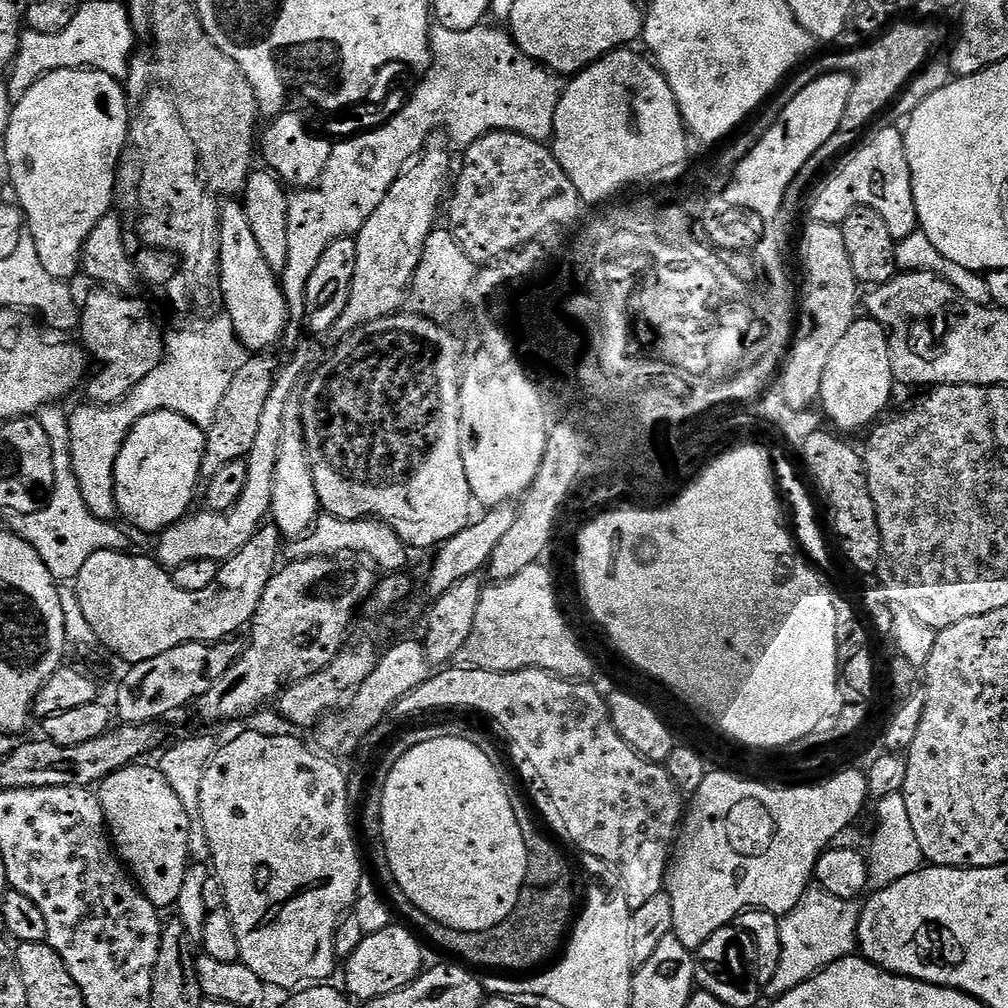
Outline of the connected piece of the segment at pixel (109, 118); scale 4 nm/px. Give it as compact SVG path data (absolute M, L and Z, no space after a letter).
M63 68L57 72L47 72L42 79L34 82L34 86L30 86L30 90L26 90L21 100L15 101L12 120L2 137L5 142L6 158L9 159L9 178L18 192L19 205L23 208L26 217L26 231L34 238L34 243L38 248L38 259L46 268L47 273L55 279L67 282L72 280L71 276L80 268L80 254L84 251L84 243L90 230L98 226L102 217L109 215L111 208L108 207L111 206L112 195L116 192L116 167L120 164L120 155L123 154L124 143L128 140L128 127L130 127L130 121L125 85L119 80L110 78L110 74L93 72L87 68Z

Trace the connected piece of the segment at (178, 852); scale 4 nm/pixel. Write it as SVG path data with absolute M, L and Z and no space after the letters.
M137 762L126 768L119 768L98 785L100 805L104 811L104 822L109 837L116 849L117 856L126 865L131 877L136 881L141 892L157 910L165 910L184 892L184 879L188 876L188 831L190 818L186 818L186 810L178 794L174 794L174 786L166 782L159 767L147 768L147 763Z

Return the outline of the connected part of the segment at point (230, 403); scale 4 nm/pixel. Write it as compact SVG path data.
M253 355L245 359L242 370L238 370L218 410L215 422L206 430L204 457L200 467L201 477L210 478L218 474L222 466L230 466L230 462L245 459L252 453L254 437L258 434L258 422L262 418L262 410L266 410L266 398L270 398L270 390L276 384L278 364L275 364L268 356L271 355Z

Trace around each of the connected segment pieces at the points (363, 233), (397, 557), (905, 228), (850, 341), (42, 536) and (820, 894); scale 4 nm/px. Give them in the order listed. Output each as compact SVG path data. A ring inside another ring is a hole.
M425 151L404 169L394 186L390 186L386 198L382 198L378 210L374 210L360 227L354 237L358 250L354 282L350 286L346 310L342 318L336 320L337 333L363 329L371 320L399 313L405 307L409 284L422 258L428 235L437 227L436 215L439 212L441 215L453 172L454 164L452 168L452 160L446 153Z
M321 515L307 536L285 543L282 556L285 561L308 560L312 556L334 556L342 552L359 552L373 564L384 570L407 569L409 549L398 538L398 534L383 520L365 518L363 520L343 520L337 516Z
M899 127L884 128L874 133L861 148L853 147L815 185L806 212L815 223L843 225L844 219L856 208L872 208L882 214L886 226L890 226L890 234L898 242L917 232L920 219L914 202L904 133Z
M856 319L850 330L846 330L842 342L834 346L830 362L826 362L819 407L824 407L825 414L837 424L837 429L867 429L881 419L880 411L887 406L888 399L892 396L892 388L894 389L894 377L890 366L887 332L875 319Z
M59 403L47 404L40 409L38 419L40 425L50 438L50 450L54 454L54 486L48 503L36 512L25 516L17 515L10 527L46 562L46 570L50 570L52 579L57 582L75 581L81 572L86 559L99 549L114 549L116 552L129 551L133 546L131 538L115 523L94 518L82 497L81 487L78 486L78 474L74 472L74 462L70 452L70 412Z
M809 886L798 906L780 917L782 954L778 958L778 970L774 970L774 978L770 978L766 985L767 995L769 992L772 998L784 996L818 975L823 968L853 955L858 948L856 931L859 921L860 908L856 900L843 900L819 886Z

